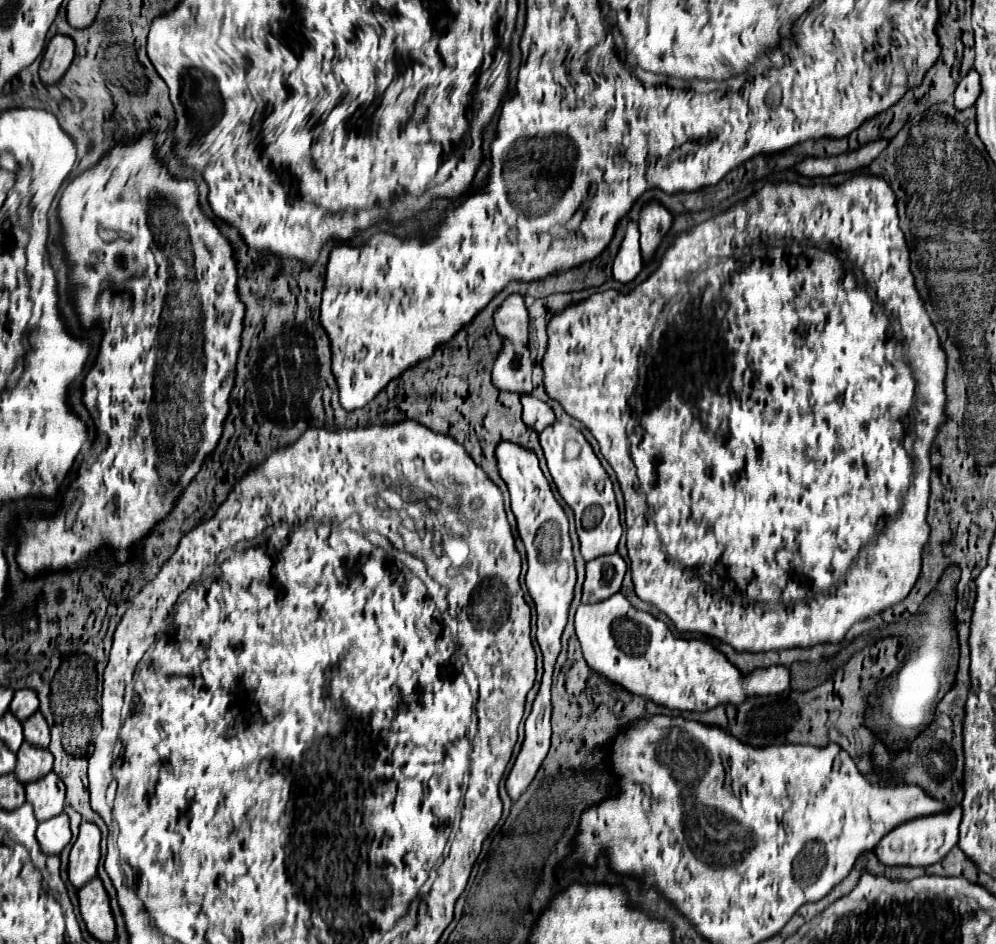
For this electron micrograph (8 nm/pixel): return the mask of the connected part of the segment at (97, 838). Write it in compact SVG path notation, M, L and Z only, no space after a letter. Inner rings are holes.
M82 821L78 839L70 851L70 865L68 865L68 877L76 889L84 887L84 883L88 883L98 875L100 841L102 841L100 829L88 821Z

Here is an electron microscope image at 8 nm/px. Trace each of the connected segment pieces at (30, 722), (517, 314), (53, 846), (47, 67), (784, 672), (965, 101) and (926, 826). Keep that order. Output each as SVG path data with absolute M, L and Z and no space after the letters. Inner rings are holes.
M36 711L30 719L24 721L24 741L36 747L48 747L50 743L50 729L40 711Z
M512 293L504 303L494 311L494 327L502 337L512 337L518 343L528 341L528 309L524 297Z
M62 813L62 815L56 815L48 821L42 821L38 825L38 831L36 831L36 839L40 843L40 849L48 855L58 855L72 839L72 833L70 833L70 821L68 821L68 815Z
M54 35L42 55L40 79L44 83L56 83L74 59L74 41L68 35Z
M614 593L600 603L580 605L576 611L576 635L592 671L634 695L670 709L706 711L722 703L740 705L752 695L778 695L790 685L788 667L772 665L742 673L710 641L674 637L664 621L634 609L622 593Z
M970 69L968 75L958 83L956 93L954 93L954 105L956 109L968 109L976 103L980 97L980 75L976 69Z
M956 807L952 811L946 813L936 813L936 815L924 815L924 817L916 817L892 829L874 849L876 857L884 863L884 865L912 865L912 867L920 867L920 865L932 865L940 859L944 859L948 855L948 851L956 845L959 839L960 817L962 817L962 809Z

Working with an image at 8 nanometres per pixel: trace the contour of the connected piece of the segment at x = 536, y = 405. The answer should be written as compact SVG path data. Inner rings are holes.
M522 395L520 401L522 401L522 407L524 407L522 419L534 431L540 433L544 427L548 427L556 421L556 415L554 415L552 407L548 403L544 403L542 399L536 399L534 395Z

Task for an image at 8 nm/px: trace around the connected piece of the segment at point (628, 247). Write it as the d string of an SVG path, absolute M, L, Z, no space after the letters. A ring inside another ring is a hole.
M630 221L624 233L624 239L620 243L620 249L614 257L614 265L612 265L614 279L618 279L620 283L632 281L642 269L642 253L640 253L638 239L640 239L638 223Z

